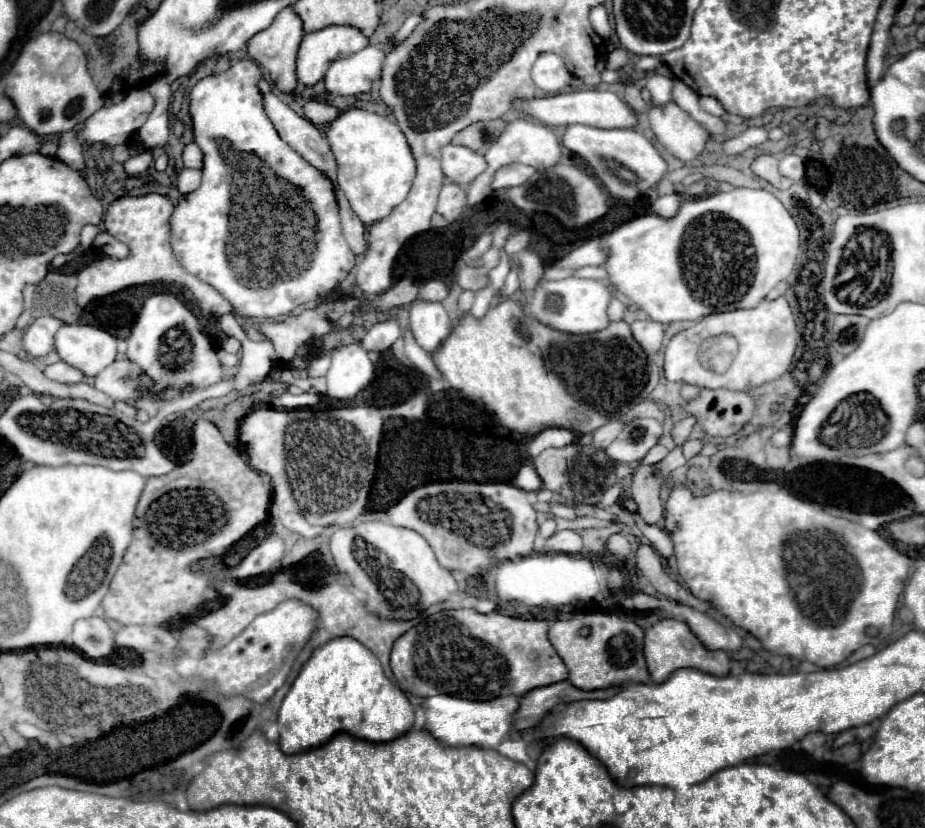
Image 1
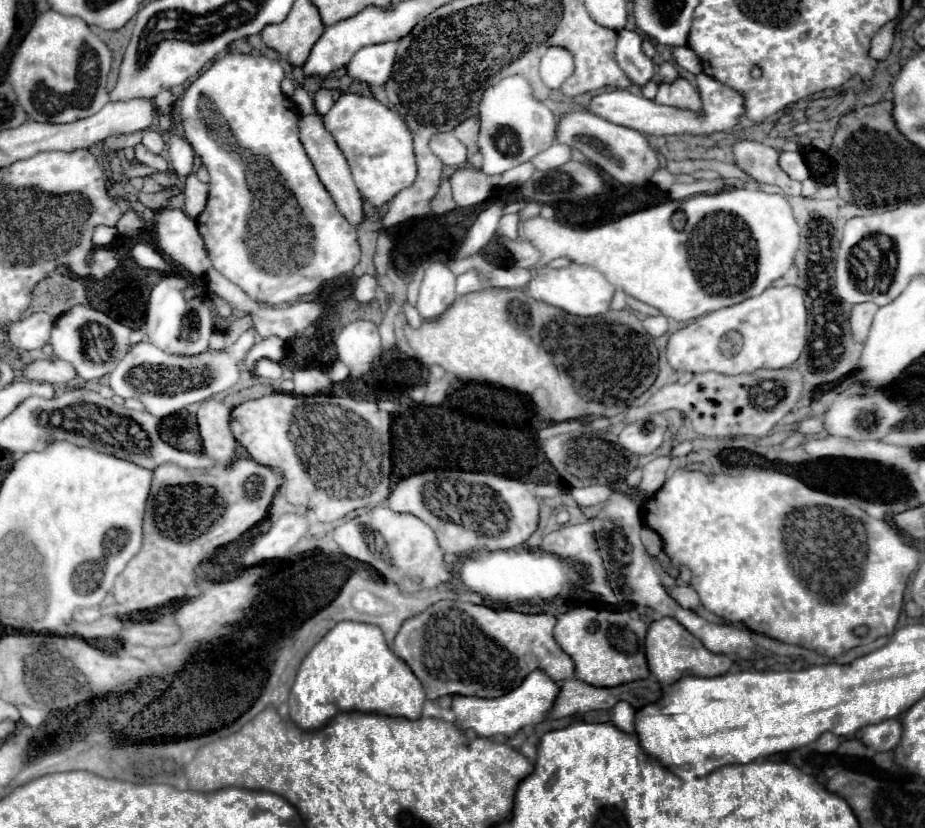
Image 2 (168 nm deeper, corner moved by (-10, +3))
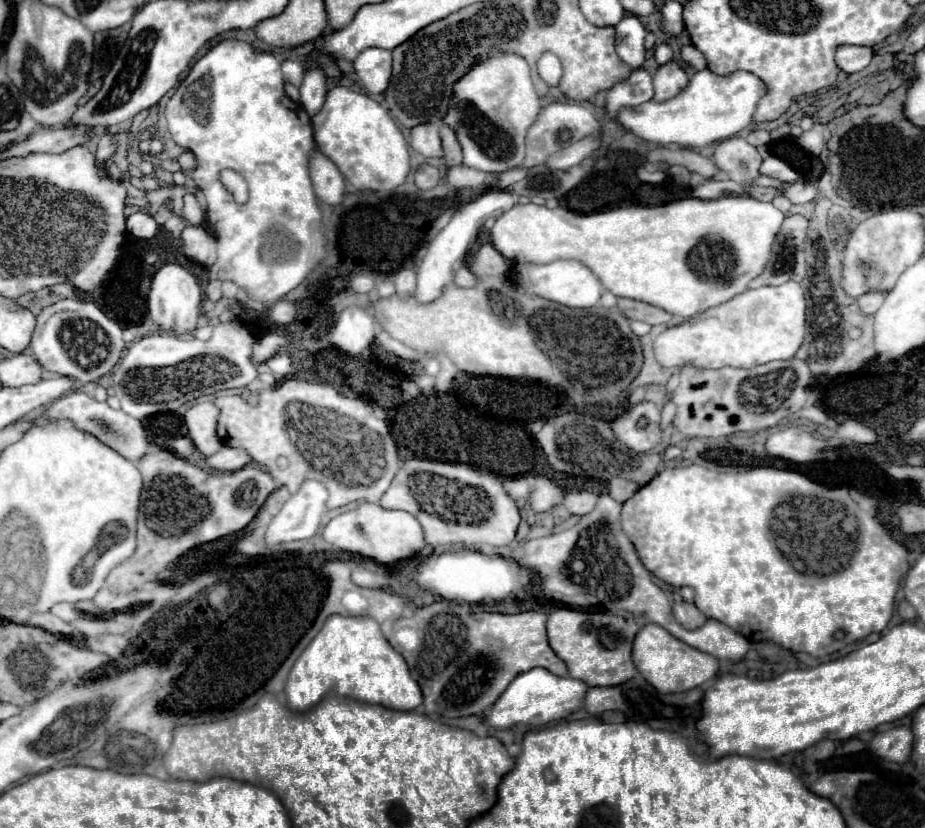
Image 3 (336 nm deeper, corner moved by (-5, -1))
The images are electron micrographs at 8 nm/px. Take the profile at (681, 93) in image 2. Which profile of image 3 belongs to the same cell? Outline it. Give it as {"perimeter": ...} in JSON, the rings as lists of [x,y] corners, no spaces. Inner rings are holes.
{"perimeter":[[[675,60],[661,64],[653,78],[653,84],[655,84],[653,100],[665,102],[665,100],[677,96],[687,86],[687,82],[689,82],[689,78],[687,78],[687,72],[681,68],[681,64],[677,64]]]}

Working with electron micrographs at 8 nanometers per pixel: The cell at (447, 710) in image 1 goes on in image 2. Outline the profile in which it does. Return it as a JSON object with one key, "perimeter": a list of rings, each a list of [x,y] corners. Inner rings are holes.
{"perimeter":[[[536,670],[526,676],[526,680],[512,692],[500,698],[478,698],[478,696],[454,696],[452,698],[452,712],[460,724],[460,730],[474,730],[480,738],[490,736],[506,736],[512,738],[520,728],[538,724],[546,718],[548,710],[558,692],[558,684],[552,682],[544,672]]]}

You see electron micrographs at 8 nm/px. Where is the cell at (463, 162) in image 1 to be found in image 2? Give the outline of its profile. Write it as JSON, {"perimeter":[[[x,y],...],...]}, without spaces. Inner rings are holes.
{"perimeter":[[[448,132],[436,134],[430,140],[430,148],[446,166],[460,168],[468,162],[468,150],[464,148],[464,144],[460,144],[460,140],[456,140],[456,136],[452,136]]]}

